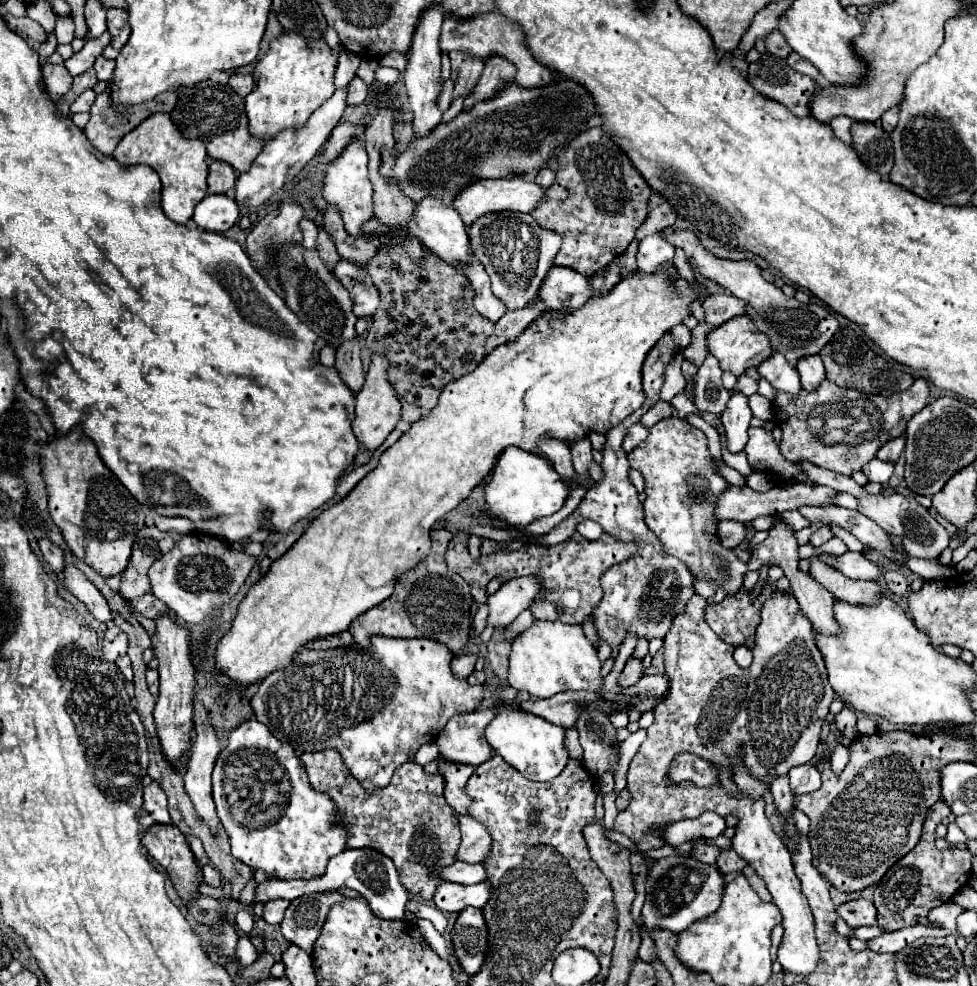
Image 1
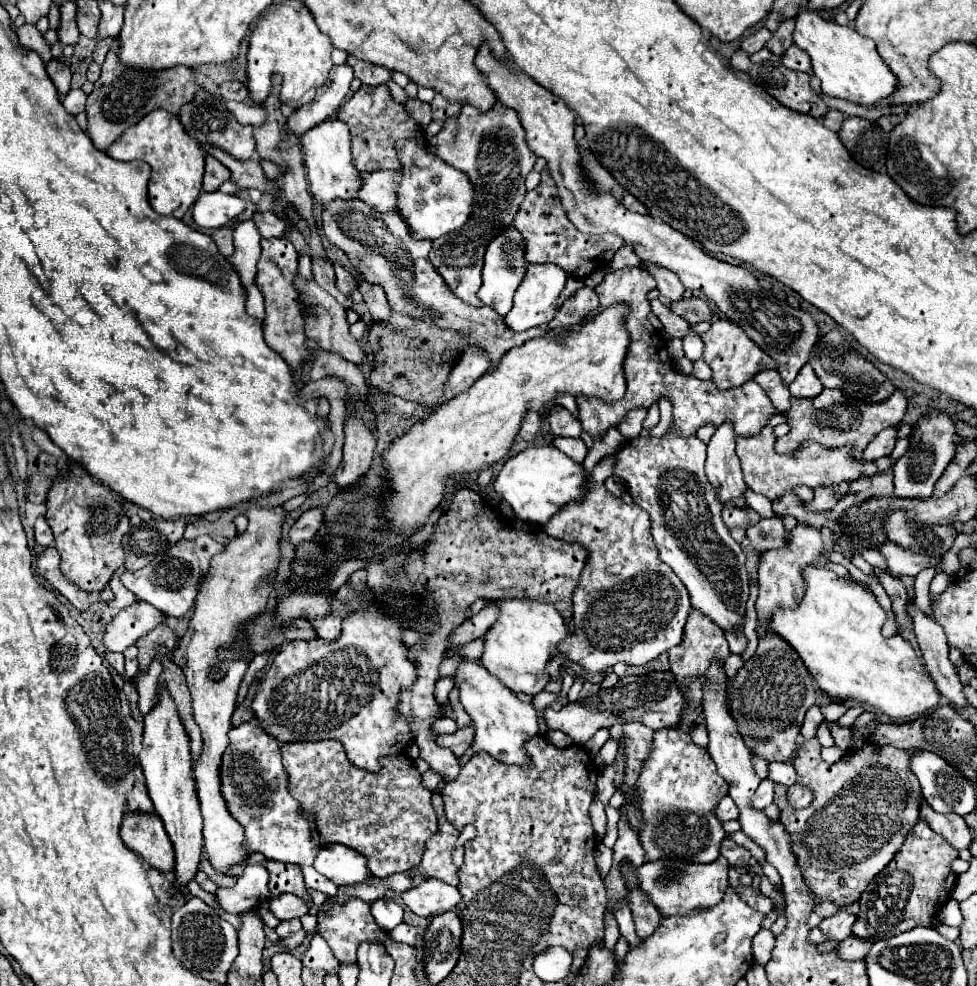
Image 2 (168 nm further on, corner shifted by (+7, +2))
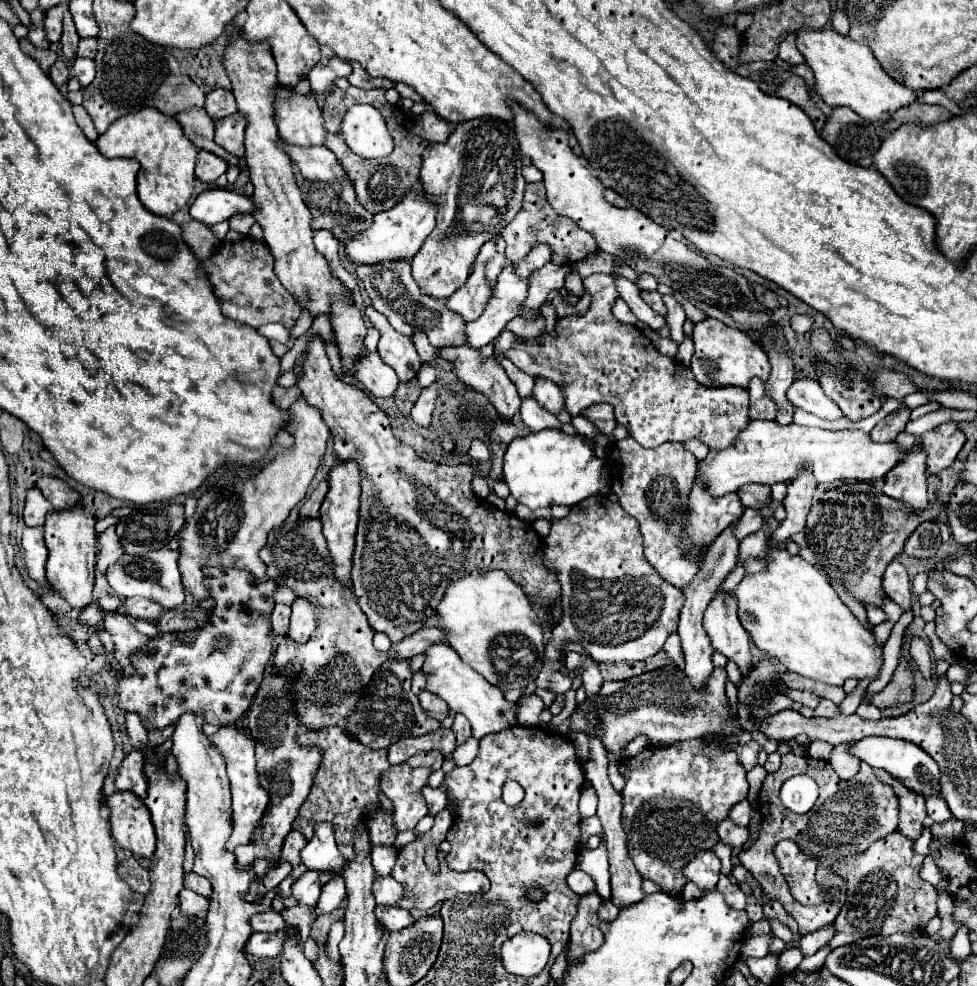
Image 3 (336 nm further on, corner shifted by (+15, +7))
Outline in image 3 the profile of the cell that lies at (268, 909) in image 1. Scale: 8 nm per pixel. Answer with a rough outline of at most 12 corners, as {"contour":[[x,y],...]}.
{"contour":[[319,872],[293,884],[299,904],[315,906],[321,894]]}

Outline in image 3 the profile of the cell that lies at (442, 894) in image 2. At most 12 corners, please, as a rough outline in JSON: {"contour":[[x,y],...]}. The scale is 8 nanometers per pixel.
{"contour":[[393,876],[375,878],[377,904],[393,906],[403,888]]}

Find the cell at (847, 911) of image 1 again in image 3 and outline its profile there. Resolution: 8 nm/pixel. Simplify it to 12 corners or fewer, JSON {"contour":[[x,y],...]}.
{"contour":[[833,926],[815,930],[797,940],[803,956],[813,956],[833,938]]}

